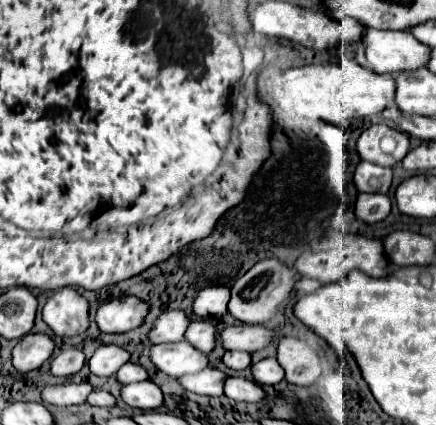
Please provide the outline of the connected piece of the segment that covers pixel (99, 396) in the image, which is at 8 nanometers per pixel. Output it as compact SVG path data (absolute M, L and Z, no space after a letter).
M96 389L90 397L88 397L90 405L98 405L98 407L116 407L116 397L110 395L108 391L100 391Z

